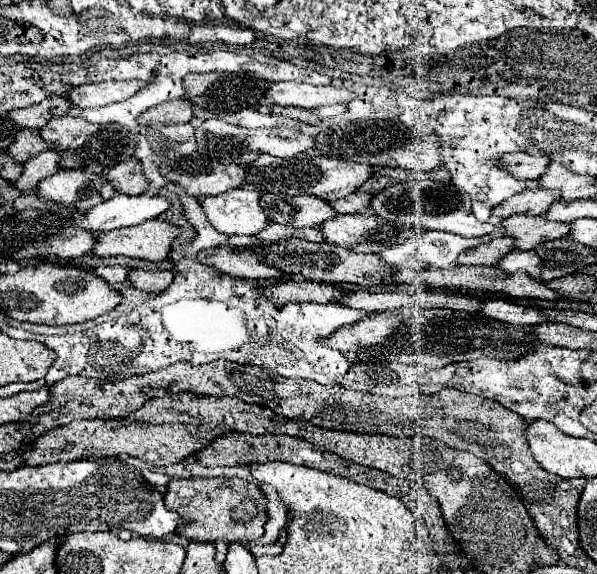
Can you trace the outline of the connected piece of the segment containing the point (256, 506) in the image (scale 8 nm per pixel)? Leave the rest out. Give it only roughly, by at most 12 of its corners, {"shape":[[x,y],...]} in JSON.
{"shape":[[173,478],[191,542],[255,542],[265,494],[239,478]]}

